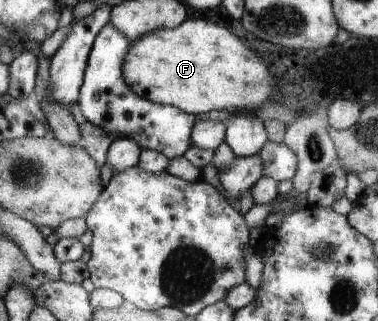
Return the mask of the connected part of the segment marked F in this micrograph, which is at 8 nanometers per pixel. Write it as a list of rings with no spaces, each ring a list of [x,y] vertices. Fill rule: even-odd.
[[[186,19],[179,27],[151,31],[130,43],[123,79],[135,95],[194,116],[235,108],[251,110],[275,95],[273,75],[261,57],[229,29],[201,19]]]

